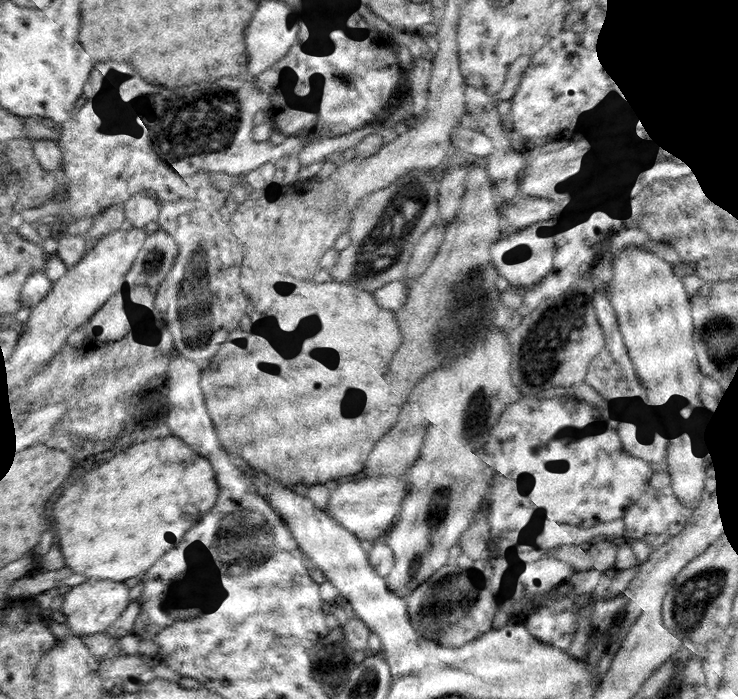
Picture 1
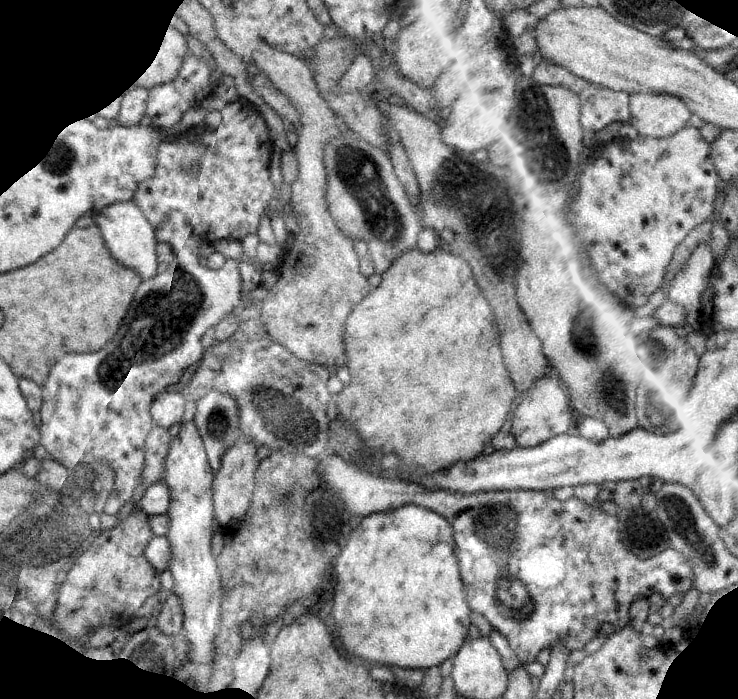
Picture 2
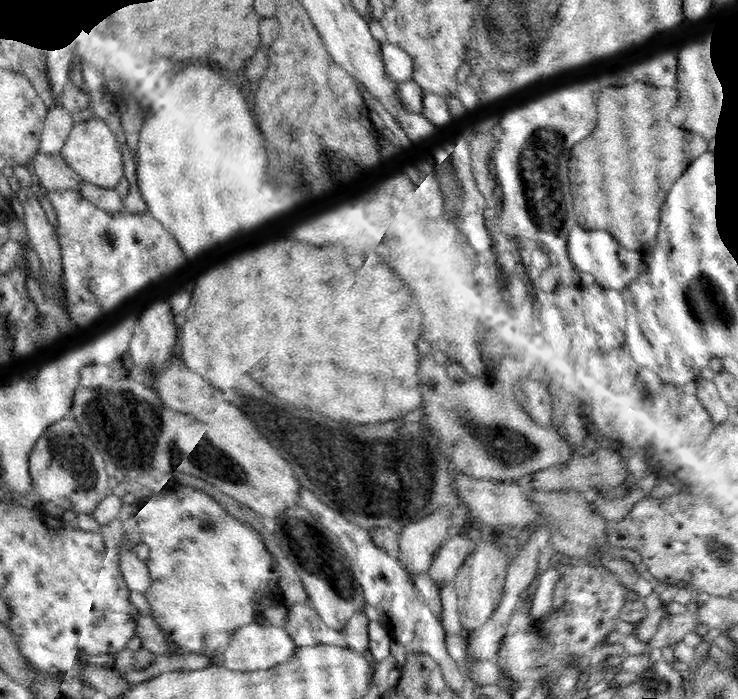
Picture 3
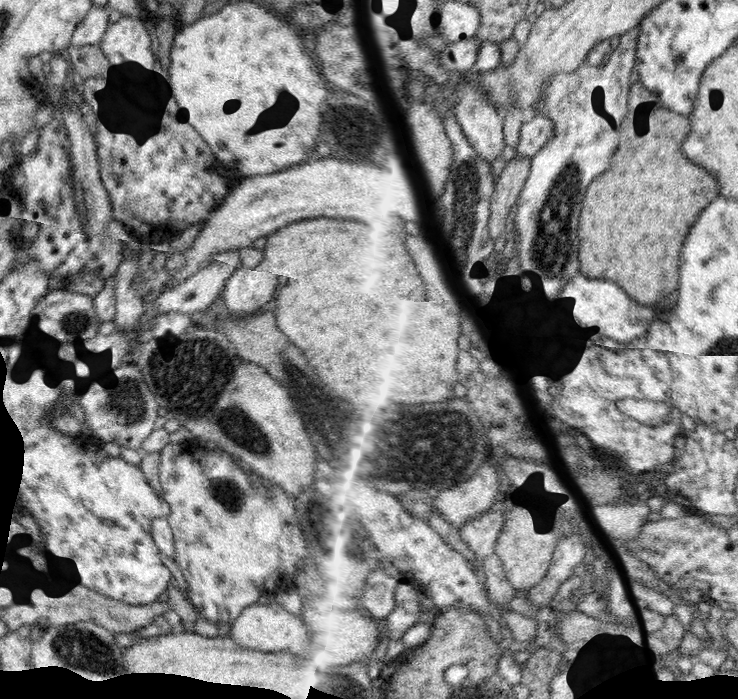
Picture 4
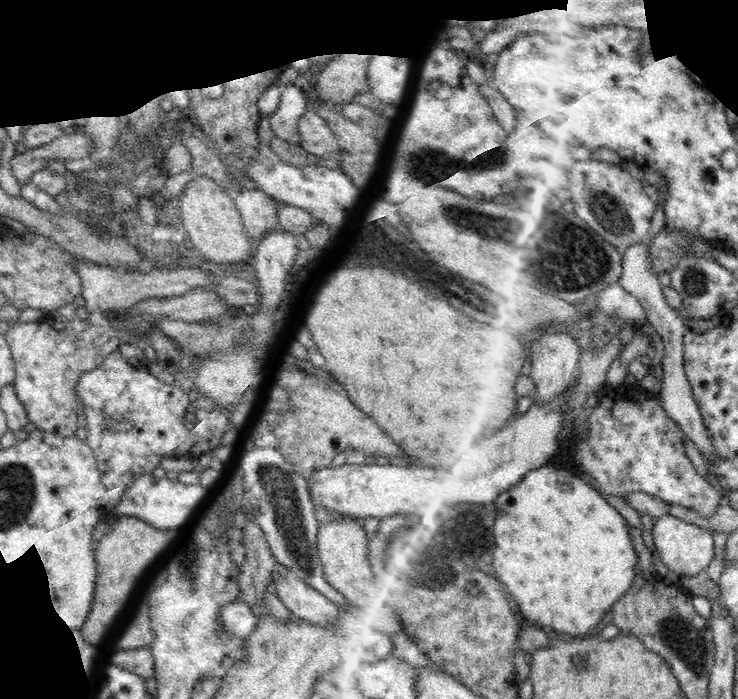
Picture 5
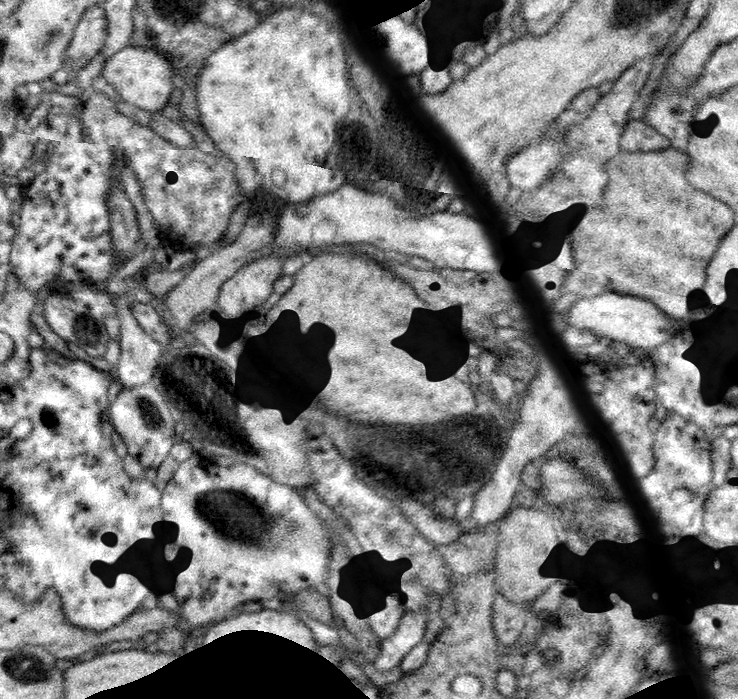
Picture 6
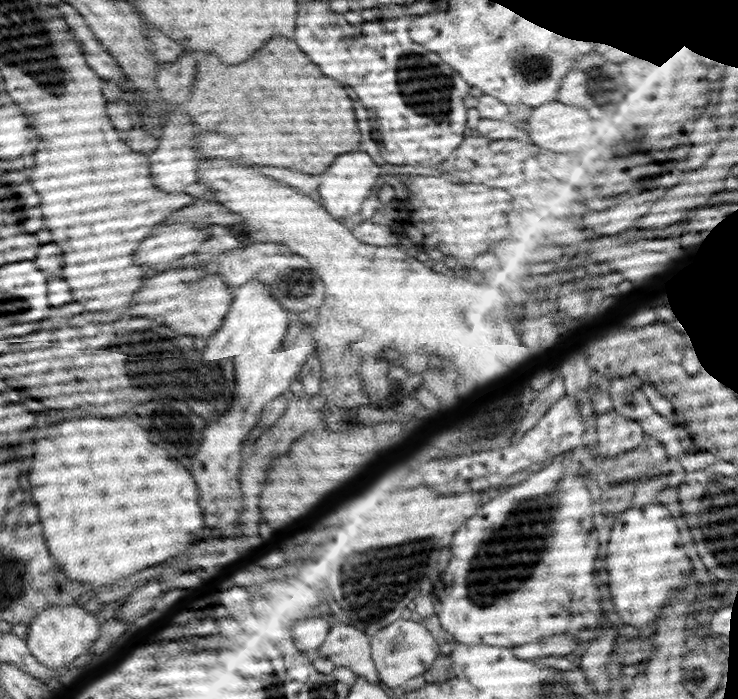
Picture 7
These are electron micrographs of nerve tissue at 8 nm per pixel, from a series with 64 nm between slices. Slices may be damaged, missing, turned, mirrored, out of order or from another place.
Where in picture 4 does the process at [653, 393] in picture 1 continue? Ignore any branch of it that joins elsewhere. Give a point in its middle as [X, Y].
[181, 666]

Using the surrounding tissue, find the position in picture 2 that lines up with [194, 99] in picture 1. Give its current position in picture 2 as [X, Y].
[136, 327]

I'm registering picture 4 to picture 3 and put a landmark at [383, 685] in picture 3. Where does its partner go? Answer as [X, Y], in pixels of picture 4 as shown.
[403, 646]

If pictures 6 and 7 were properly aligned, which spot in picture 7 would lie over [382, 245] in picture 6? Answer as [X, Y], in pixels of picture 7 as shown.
[251, 442]

